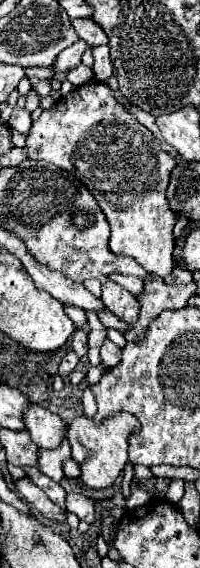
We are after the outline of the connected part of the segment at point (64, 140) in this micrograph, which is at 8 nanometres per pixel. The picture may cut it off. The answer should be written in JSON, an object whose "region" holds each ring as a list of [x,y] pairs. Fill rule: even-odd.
{"region":[[[90,81],[86,85],[80,85],[70,95],[62,97],[50,111],[44,111],[32,123],[24,149],[28,159],[54,163],[56,167],[74,173],[74,177],[88,187],[110,223],[112,253],[134,257],[148,273],[156,273],[158,277],[170,275],[170,271],[174,269],[172,229],[176,225],[176,213],[172,213],[168,207],[166,187],[176,161],[162,149],[160,141],[134,119],[132,113],[116,103],[106,83]]]}

